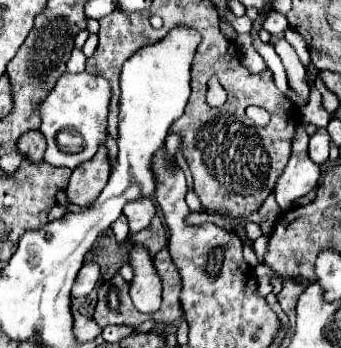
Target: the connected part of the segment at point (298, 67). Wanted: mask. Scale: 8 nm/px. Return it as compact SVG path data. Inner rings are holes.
M284 37L274 41L274 49L276 49L276 53L280 55L280 59L286 67L288 81L290 81L290 87L292 87L294 95L298 97L298 101L306 101L308 95L310 95L310 87L306 83L306 69L302 65L302 61L298 59L296 51L292 49L292 45Z

